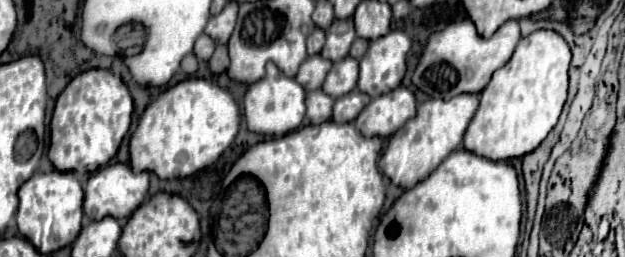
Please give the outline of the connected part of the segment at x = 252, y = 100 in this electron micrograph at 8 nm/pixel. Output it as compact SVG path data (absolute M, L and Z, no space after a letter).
M267 63L267 75L261 81L249 85L243 105L245 105L247 127L251 131L261 133L261 135L281 137L281 135L287 135L289 131L295 131L303 123L305 91L293 77L287 77L273 63Z

